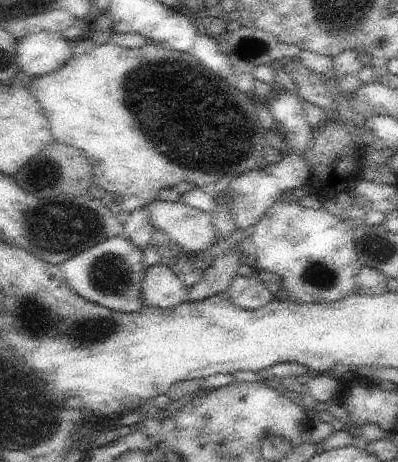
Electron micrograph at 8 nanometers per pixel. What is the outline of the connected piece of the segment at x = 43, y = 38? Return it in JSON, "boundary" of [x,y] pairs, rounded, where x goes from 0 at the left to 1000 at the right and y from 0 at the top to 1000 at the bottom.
{"boundary":[[[148,69],[83,71],[43,91],[48,152],[78,169],[98,169],[98,165],[148,152],[178,121],[183,121],[183,89],[163,84]]]}

